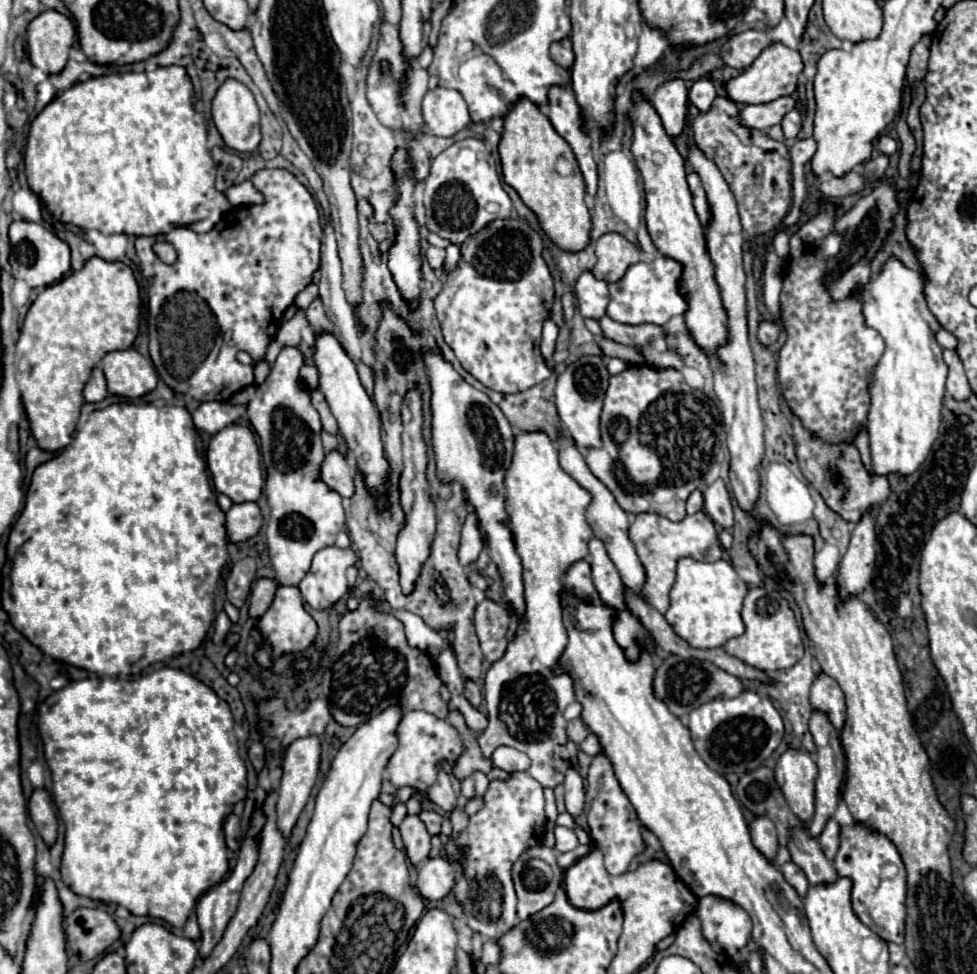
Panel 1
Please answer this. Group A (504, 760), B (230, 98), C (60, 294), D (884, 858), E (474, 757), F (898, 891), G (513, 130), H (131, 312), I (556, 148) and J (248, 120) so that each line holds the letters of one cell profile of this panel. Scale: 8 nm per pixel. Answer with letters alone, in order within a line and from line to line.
A
B J
C H
D F
E
G I

